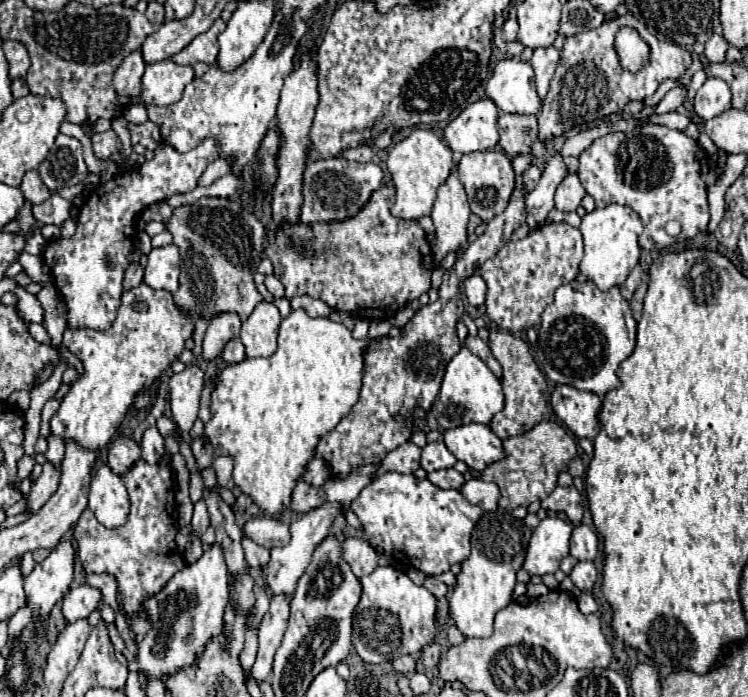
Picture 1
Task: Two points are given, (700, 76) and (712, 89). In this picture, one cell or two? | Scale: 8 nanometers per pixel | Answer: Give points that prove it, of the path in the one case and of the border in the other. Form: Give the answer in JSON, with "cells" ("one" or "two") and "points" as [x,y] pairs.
{"cells":"two","points":[[693,105],[696,96],[696,91],[698,91],[698,89],[700,89],[700,87],[704,85],[704,81],[708,79],[708,76]]}

